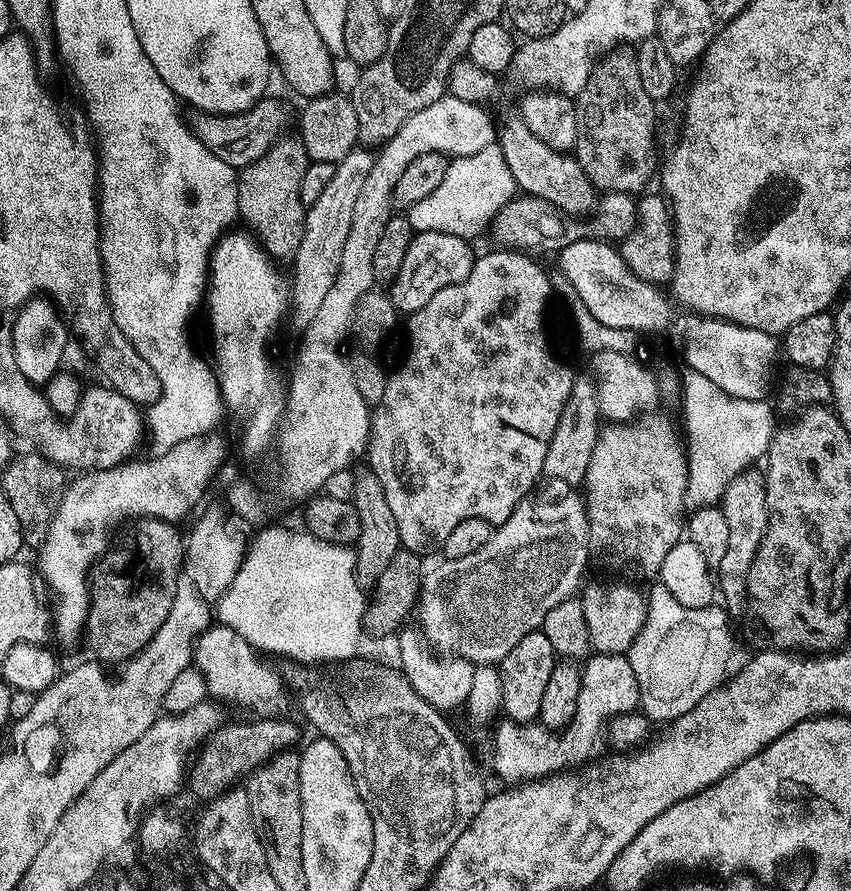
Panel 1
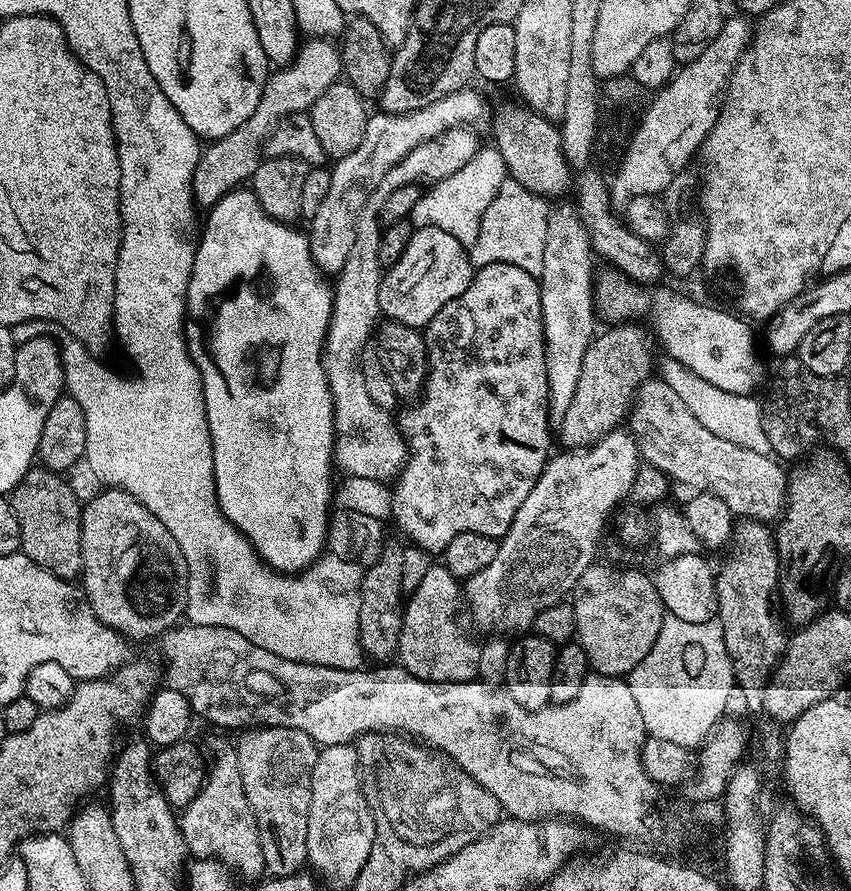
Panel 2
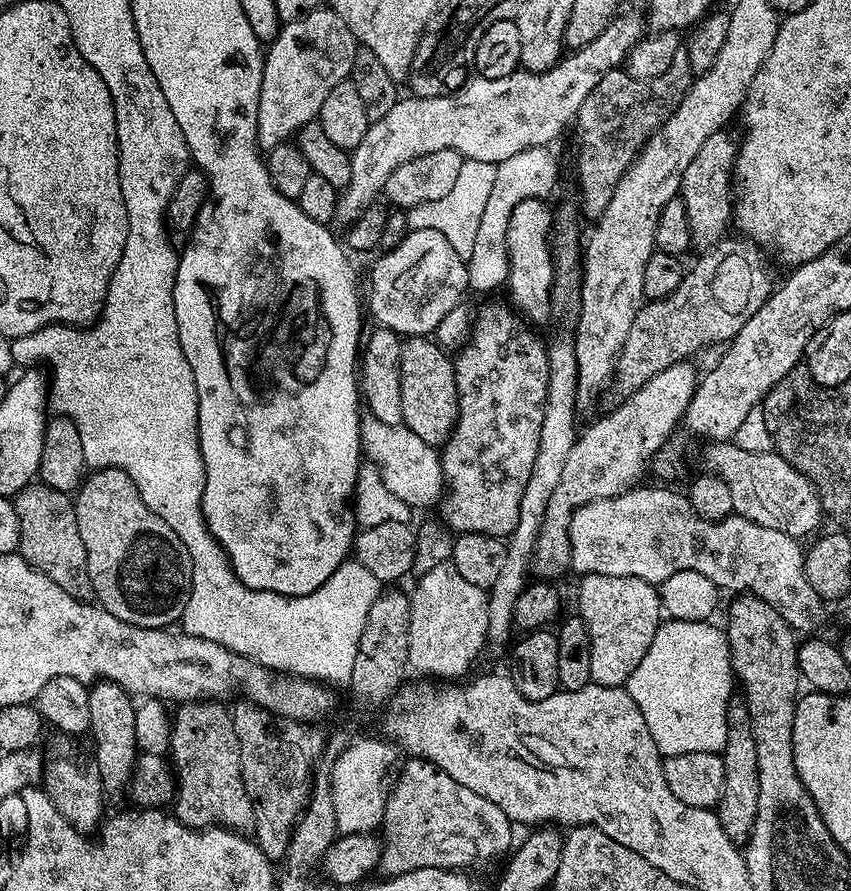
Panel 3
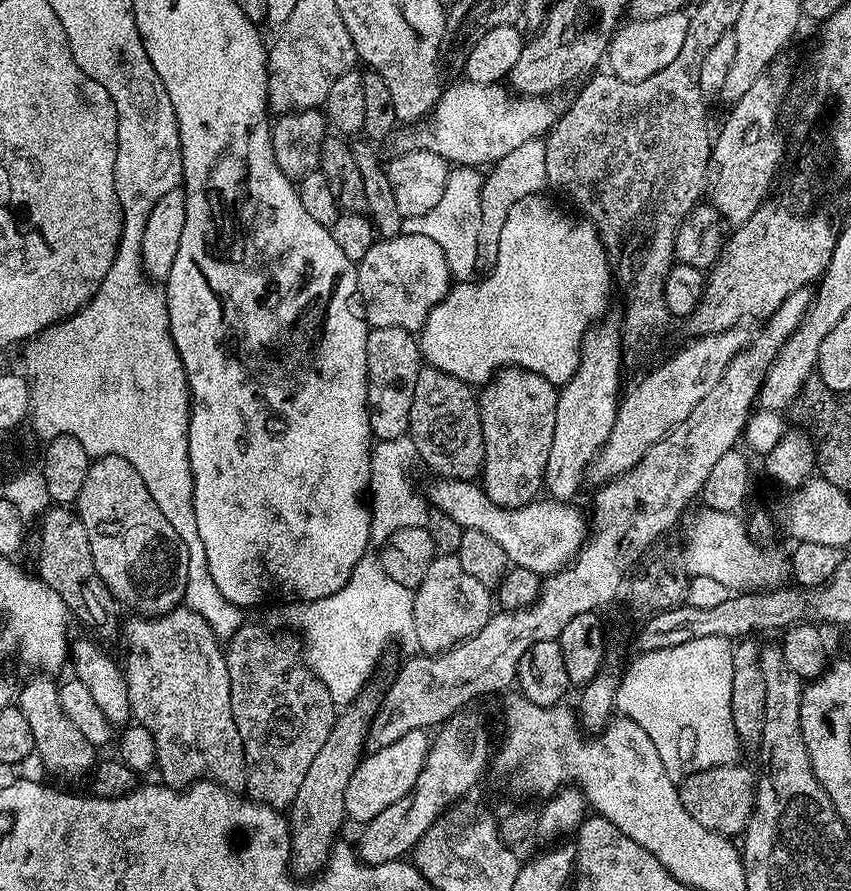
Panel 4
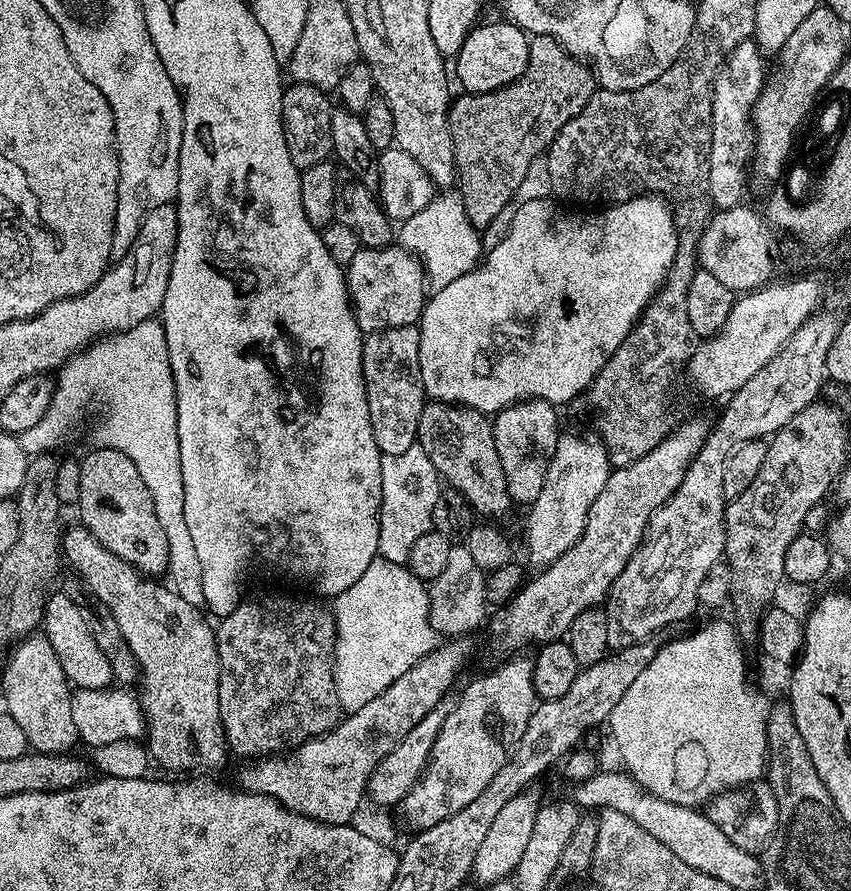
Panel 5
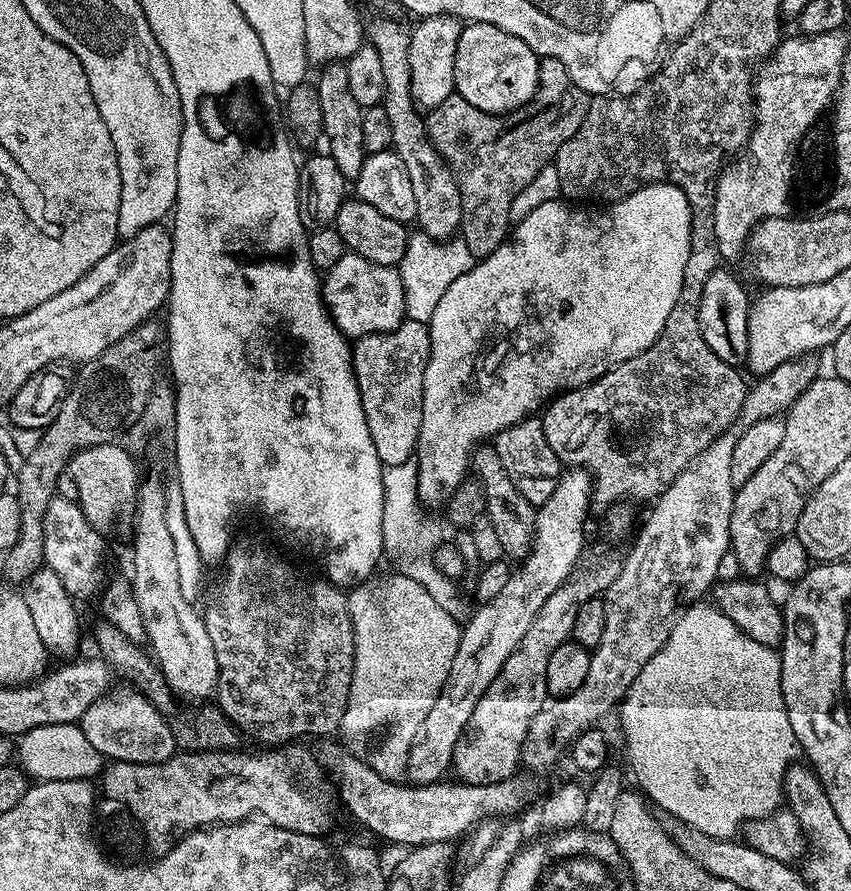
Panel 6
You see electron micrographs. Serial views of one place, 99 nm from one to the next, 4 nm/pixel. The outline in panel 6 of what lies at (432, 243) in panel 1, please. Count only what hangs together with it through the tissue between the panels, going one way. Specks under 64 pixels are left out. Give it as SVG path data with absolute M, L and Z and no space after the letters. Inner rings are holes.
M345 251L334 266L322 276L324 304L342 335L349 338L369 336L375 332L389 332L404 321L404 283L399 271L390 266L366 262L358 254Z

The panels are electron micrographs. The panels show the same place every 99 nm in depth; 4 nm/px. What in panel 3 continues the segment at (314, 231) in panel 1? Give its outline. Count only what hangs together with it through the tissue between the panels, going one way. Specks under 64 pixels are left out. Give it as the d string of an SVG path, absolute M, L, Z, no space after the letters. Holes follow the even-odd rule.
M621 11L613 16L612 21L604 27L602 34L594 38L586 46L573 51L572 56L565 55L555 68L546 72L530 72L517 70L506 78L482 78L473 75L464 81L459 92L451 92L449 96L412 96L404 100L397 99L394 110L386 114L386 118L378 118L371 121L366 130L366 138L358 142L356 148L351 149L350 155L350 182L340 192L338 206L336 207L336 220L341 225L347 226L362 214L370 205L377 203L379 194L383 188L389 187L388 179L398 166L410 162L414 158L422 158L434 150L446 150L452 148L465 160L477 160L478 162L490 162L497 165L506 158L514 158L527 148L542 148L551 145L551 140L556 140L564 132L564 127L575 121L582 102L586 102L586 94L602 82L606 74L617 71L627 61L629 50L645 35L646 28L632 12Z

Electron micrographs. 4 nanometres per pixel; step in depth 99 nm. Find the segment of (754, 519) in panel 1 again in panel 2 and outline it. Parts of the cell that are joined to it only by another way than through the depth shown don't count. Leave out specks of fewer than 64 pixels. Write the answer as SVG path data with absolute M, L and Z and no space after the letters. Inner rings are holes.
M741 519L734 528L735 544L736 553L715 573L716 615L722 626L722 638L726 638L726 654L730 654L736 684L744 687L746 699L759 701L764 685L776 671L784 656L784 647L788 644L785 621L772 613L772 600L774 604L782 565L776 551L773 529L765 521Z

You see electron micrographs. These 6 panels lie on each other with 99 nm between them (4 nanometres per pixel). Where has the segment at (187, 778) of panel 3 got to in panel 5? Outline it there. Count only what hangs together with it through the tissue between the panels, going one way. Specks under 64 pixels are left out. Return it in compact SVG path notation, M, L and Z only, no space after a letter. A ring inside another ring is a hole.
M77 526L63 533L62 536L62 556L68 564L77 572L79 583L85 589L92 591L92 596L101 604L102 607L108 608L108 612L112 615L112 624L118 630L122 630L122 638L126 638L126 646L130 646L130 650L134 654L134 658L140 667L140 678L138 681L138 699L140 701L140 709L144 712L144 723L146 725L146 747L148 755L153 761L156 760L168 772L184 772L180 774L188 774L191 768L220 768L227 760L230 760L230 752L226 747L224 739L224 723L220 717L220 707L218 706L218 646L216 645L216 629L210 623L209 617L197 605L186 602L186 598L182 598L178 593L172 591L171 587L164 588L152 578L145 578L141 573L137 572L132 565L126 563L122 558L118 558L118 554L110 554L110 550L106 550L106 546L102 546L102 542L98 542L98 538L94 538L94 534L90 534L90 530L83 526Z

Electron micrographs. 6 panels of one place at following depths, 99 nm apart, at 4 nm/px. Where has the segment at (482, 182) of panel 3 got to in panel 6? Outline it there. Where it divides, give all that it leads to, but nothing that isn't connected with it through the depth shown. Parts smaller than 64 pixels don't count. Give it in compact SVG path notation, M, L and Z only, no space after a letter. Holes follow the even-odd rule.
M416 230L409 235L406 254L400 259L398 271L404 283L404 314L409 320L417 320L427 324L431 320L442 294L446 294L447 288L454 283L454 278L462 278L471 270L474 258L462 238L449 238L447 240L433 240L424 231Z

